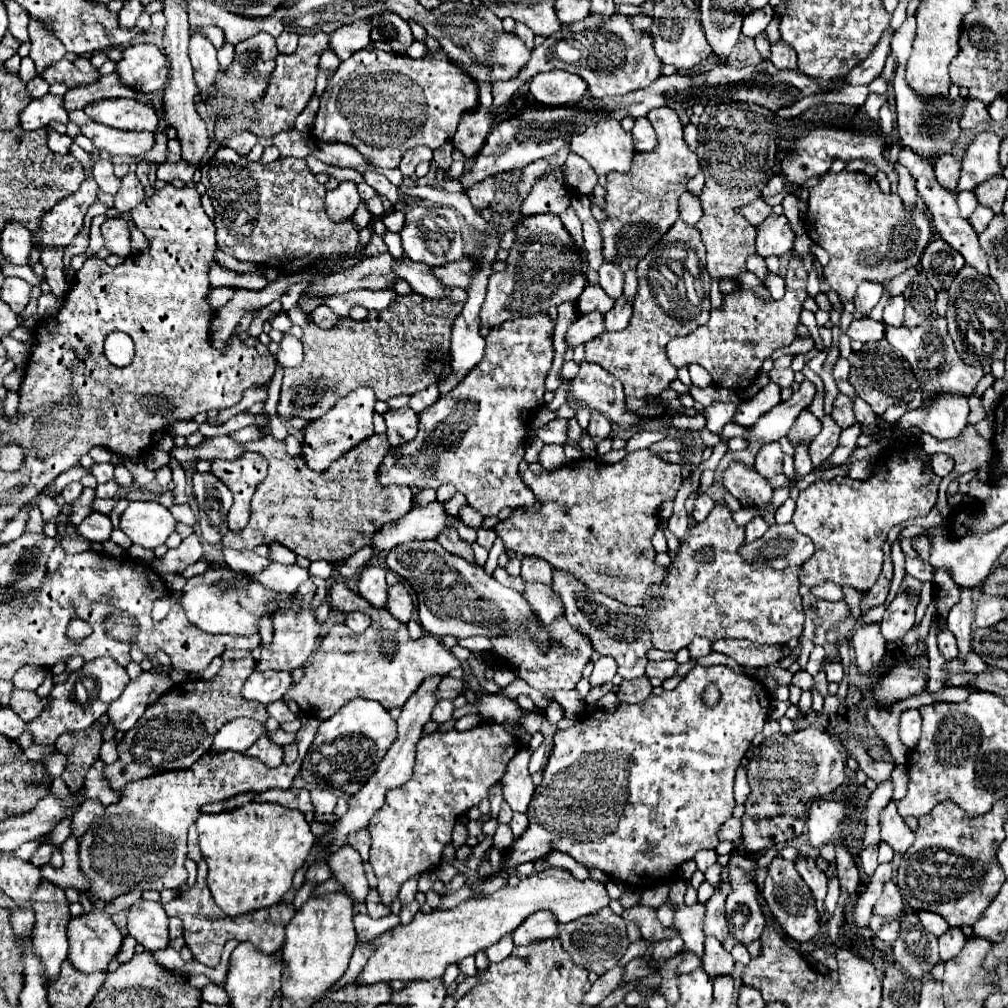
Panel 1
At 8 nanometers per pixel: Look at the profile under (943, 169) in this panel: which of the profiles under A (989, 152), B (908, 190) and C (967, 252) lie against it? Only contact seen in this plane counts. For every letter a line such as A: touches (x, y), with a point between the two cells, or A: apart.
A: touches (959, 175)
B: apart
C: touches (939, 183)

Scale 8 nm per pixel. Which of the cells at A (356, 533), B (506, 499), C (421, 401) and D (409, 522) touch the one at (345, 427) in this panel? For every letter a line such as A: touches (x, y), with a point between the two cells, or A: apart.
A: touches (333, 459)
B: apart
C: apart
D: apart

